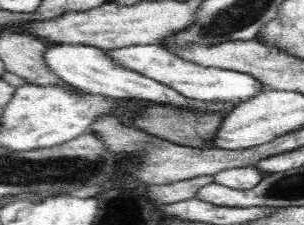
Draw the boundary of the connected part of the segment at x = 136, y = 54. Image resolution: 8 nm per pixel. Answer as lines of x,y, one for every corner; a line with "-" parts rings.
156,44
136,45
106,51
121,66
157,80
192,100
231,102
231,104
239,105
242,102
246,102
246,100
250,100
250,98
254,98
254,96
258,96
263,91
262,83
258,82
251,74
196,65
190,61
178,58
175,54
168,52
164,46

